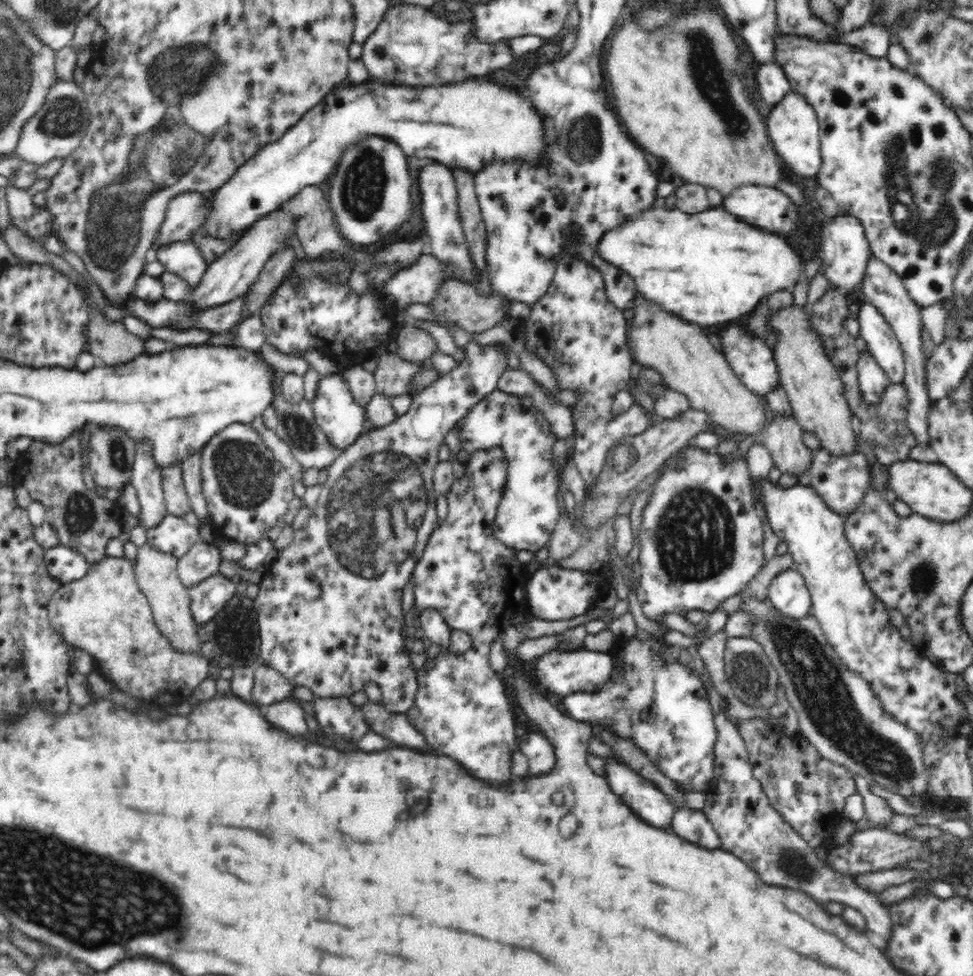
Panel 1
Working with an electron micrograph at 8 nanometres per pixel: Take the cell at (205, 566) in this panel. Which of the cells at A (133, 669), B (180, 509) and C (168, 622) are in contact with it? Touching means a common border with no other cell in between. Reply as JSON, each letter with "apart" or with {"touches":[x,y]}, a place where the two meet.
{"A":"apart","B":"apart","C":{"touches":[179,576]}}

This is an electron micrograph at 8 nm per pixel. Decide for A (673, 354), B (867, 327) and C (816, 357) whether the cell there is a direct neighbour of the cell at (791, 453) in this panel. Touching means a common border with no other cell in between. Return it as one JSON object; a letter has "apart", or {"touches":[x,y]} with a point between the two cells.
{"A":{"touches":[762,428]},"B":"apart","C":{"touches":[798,422]}}

